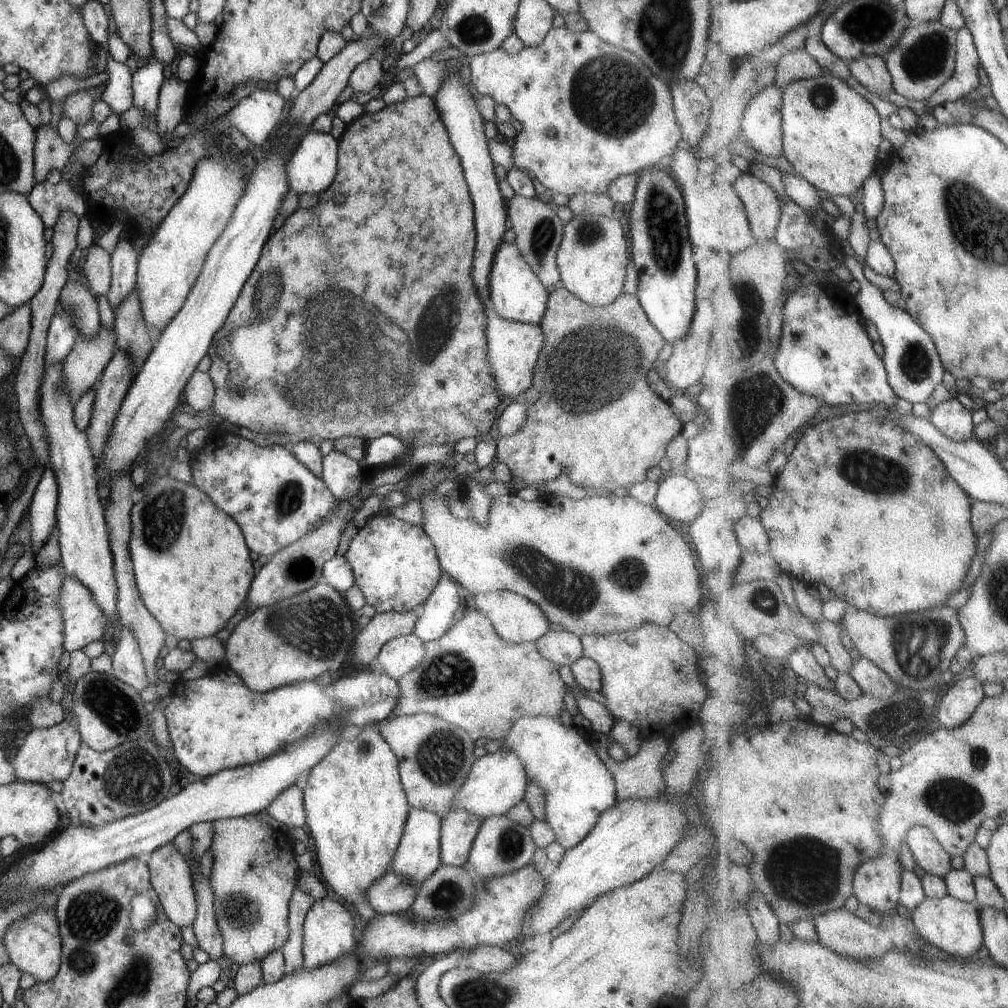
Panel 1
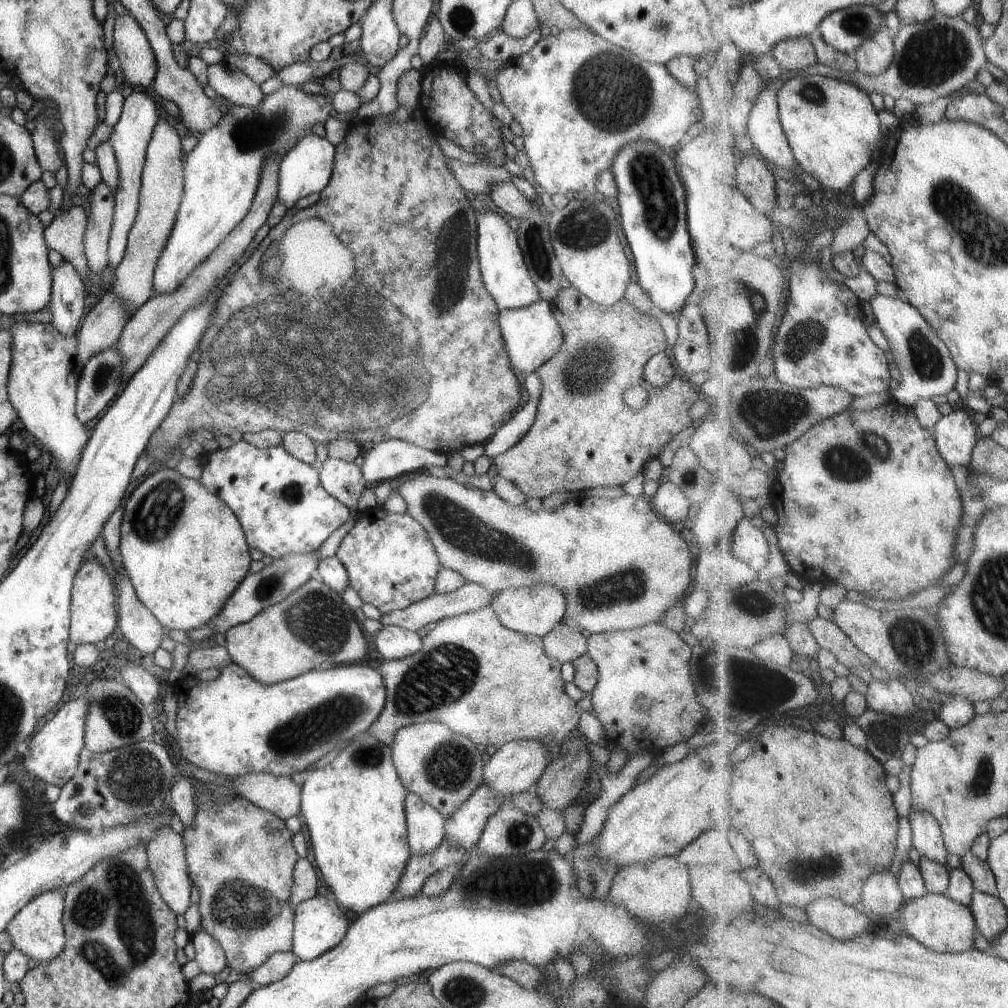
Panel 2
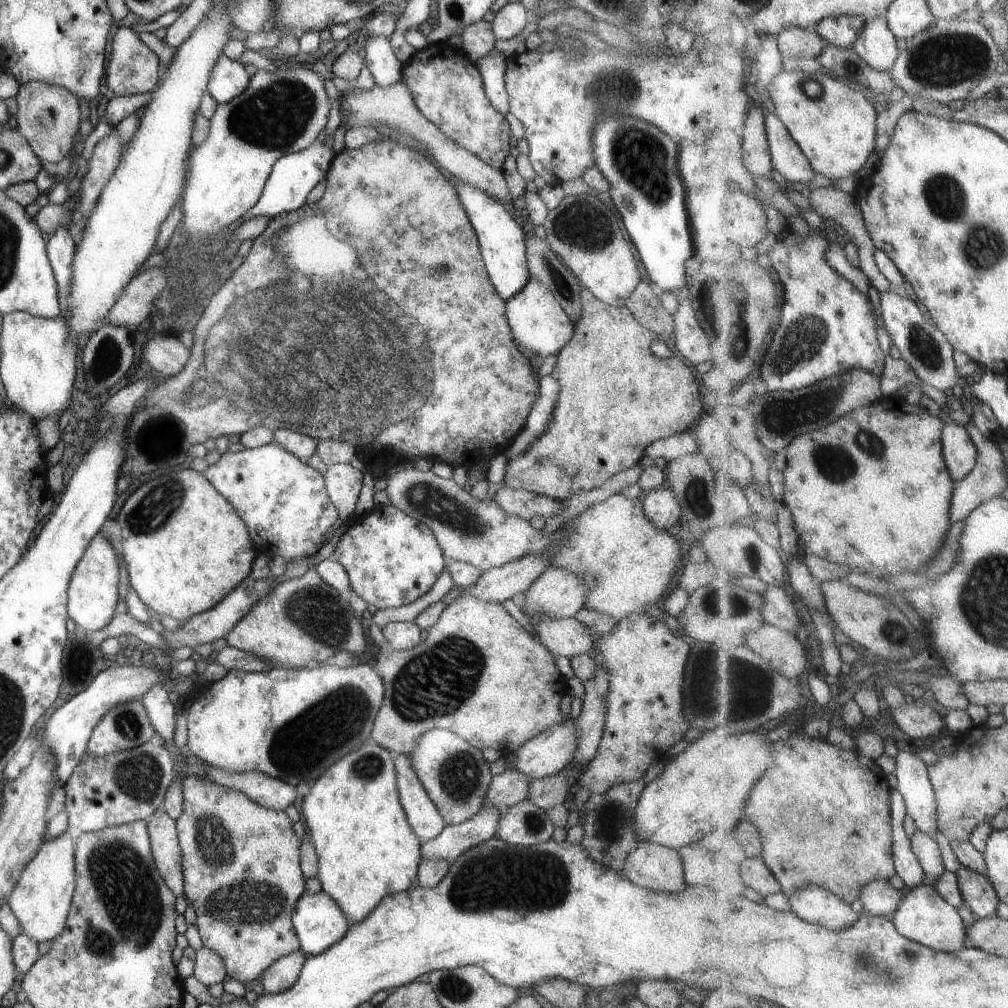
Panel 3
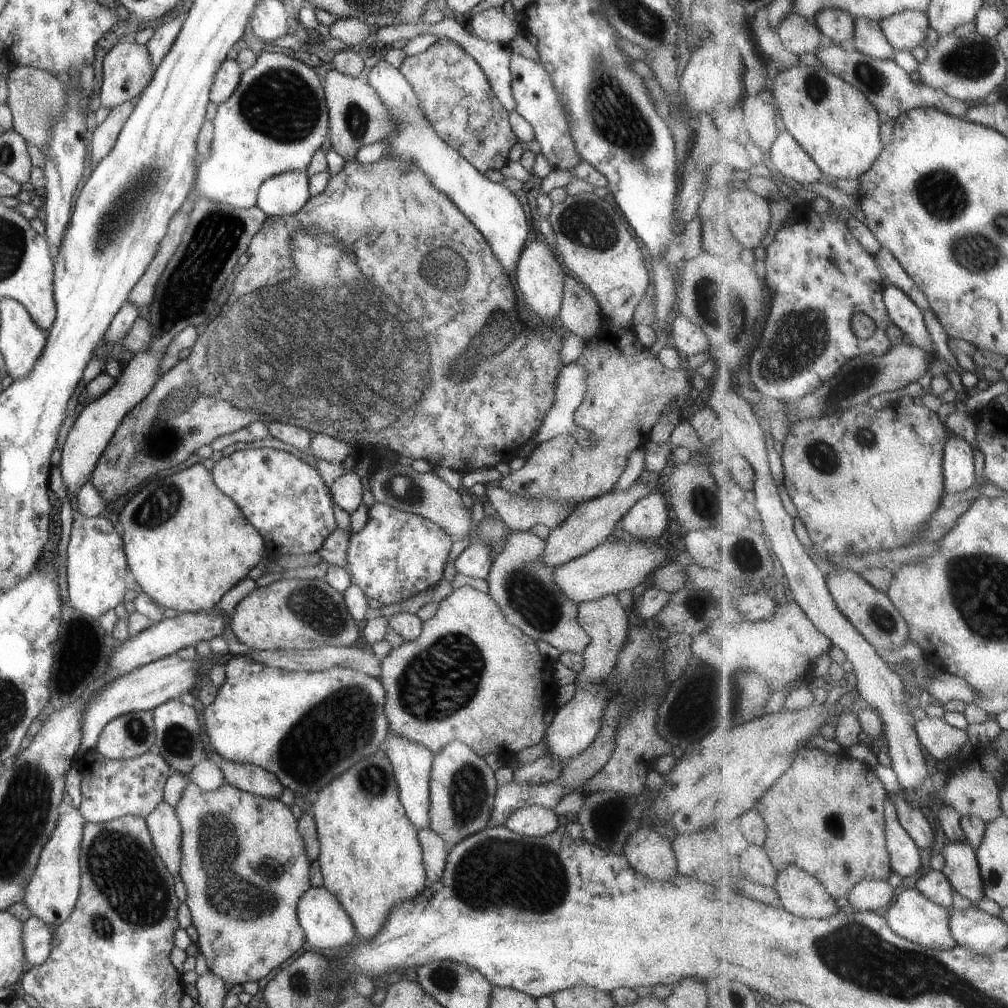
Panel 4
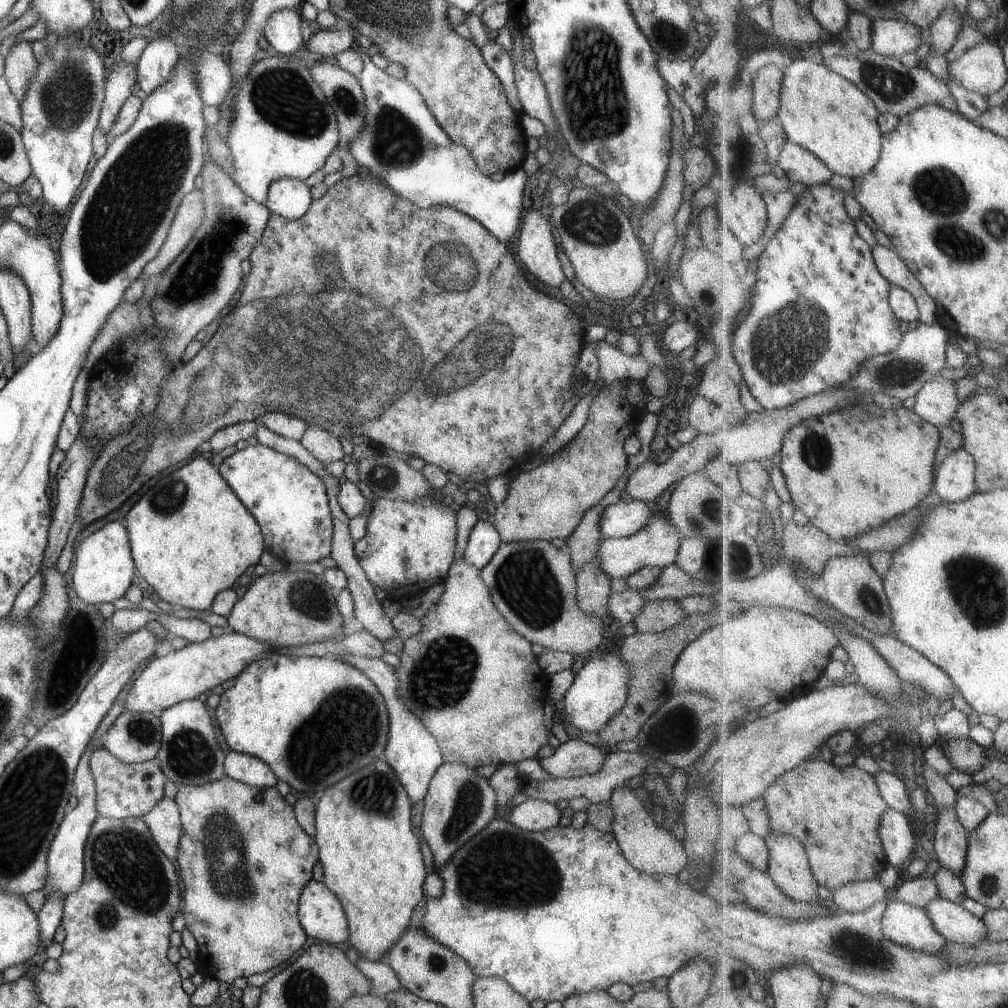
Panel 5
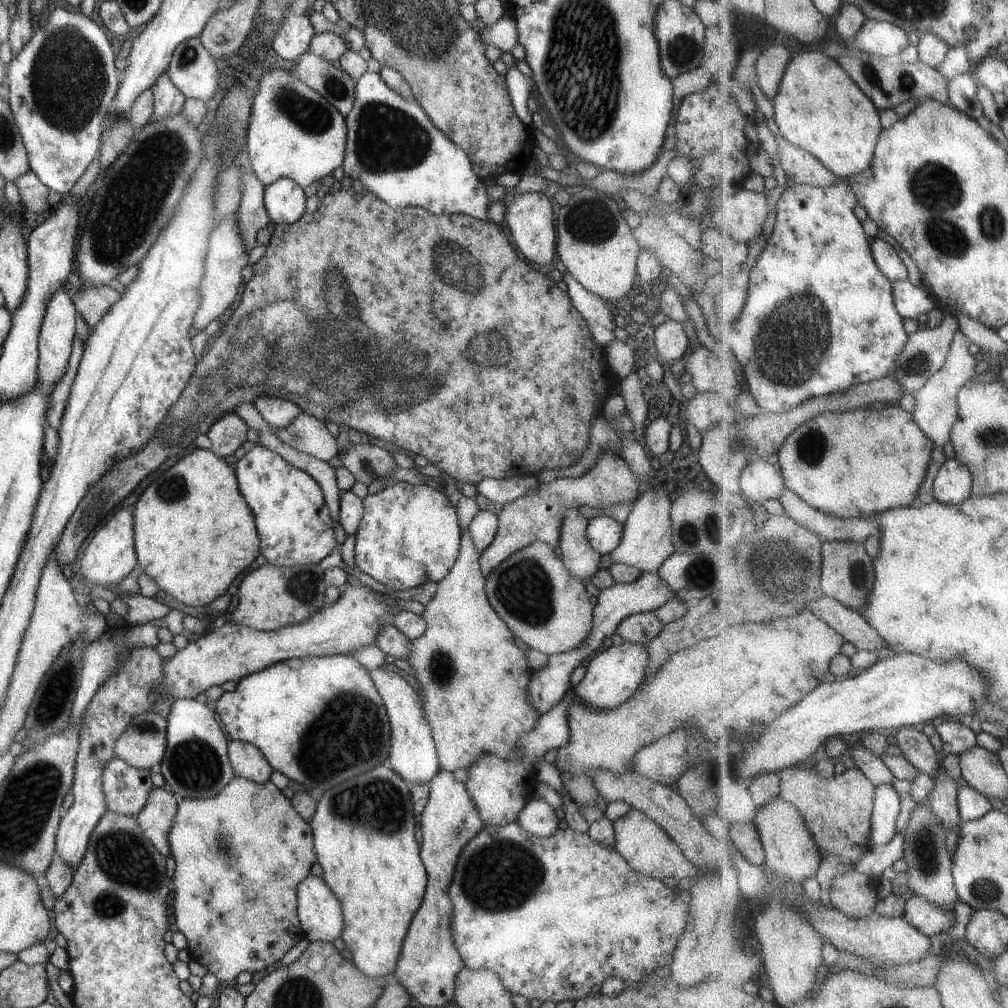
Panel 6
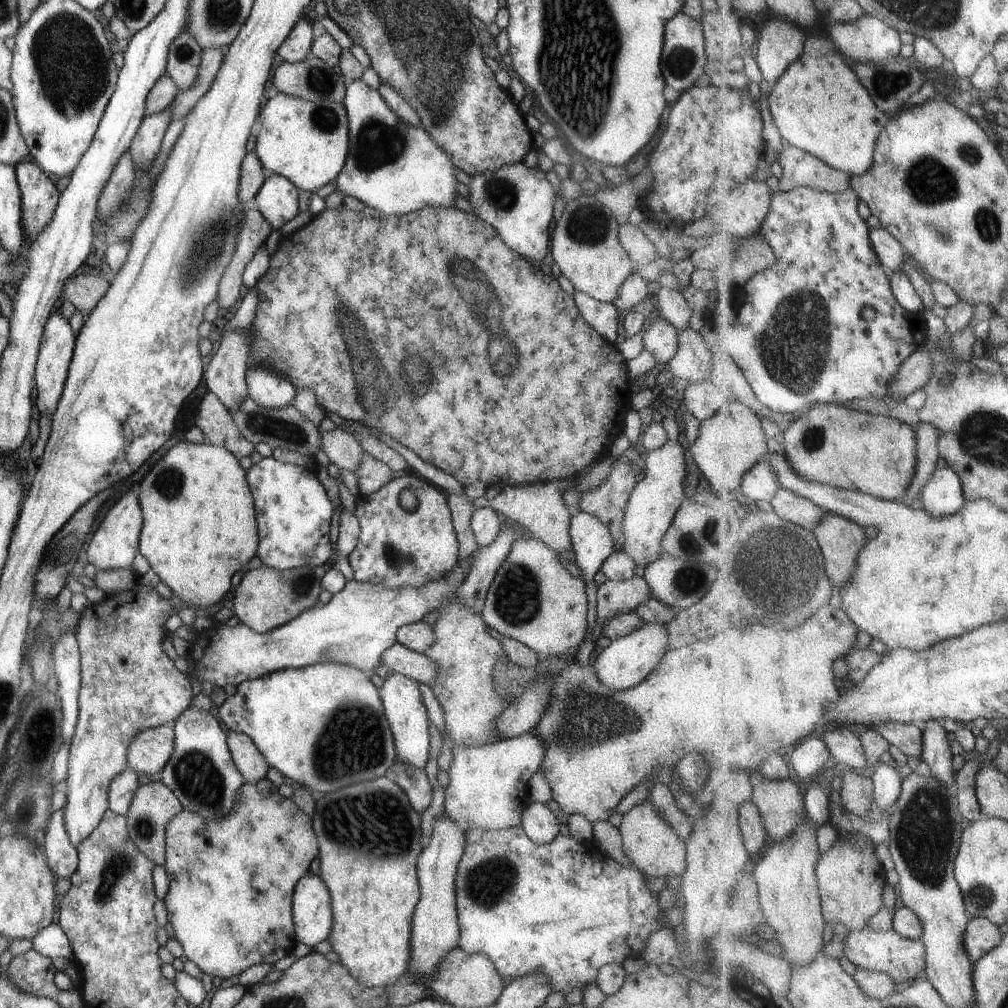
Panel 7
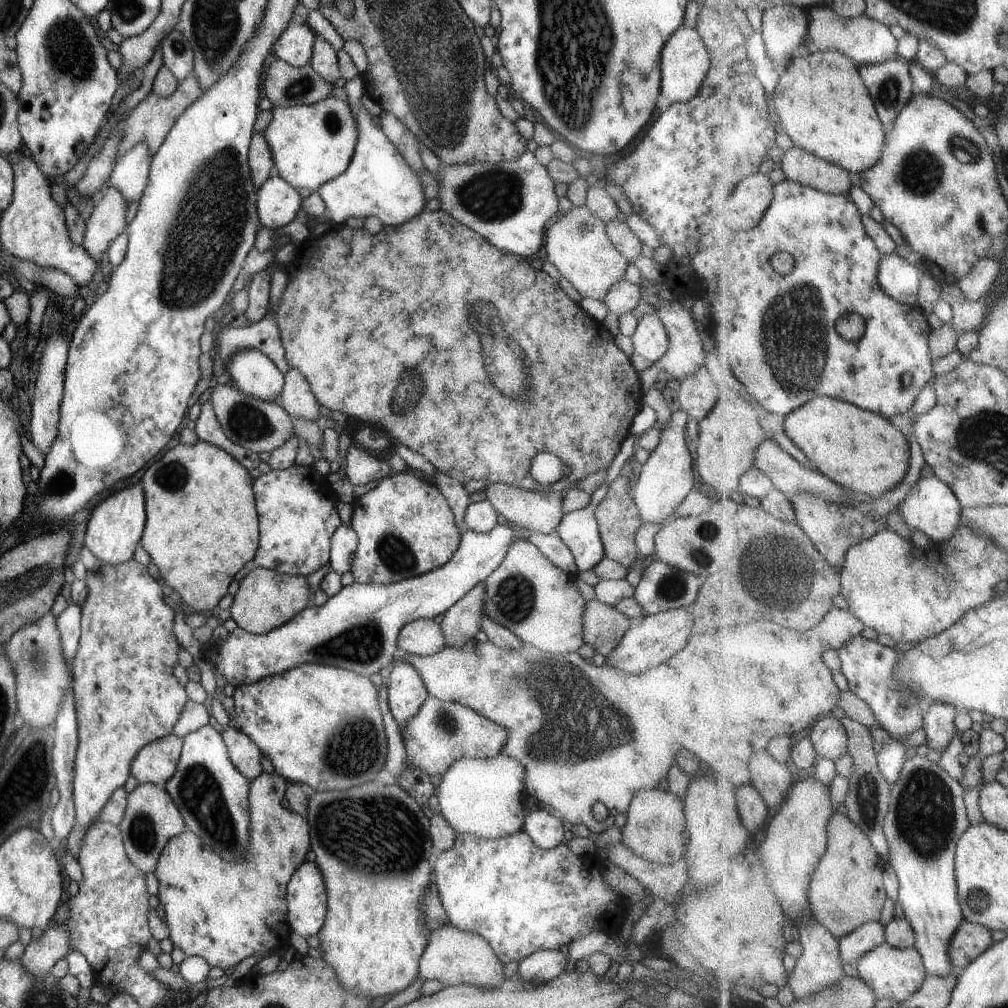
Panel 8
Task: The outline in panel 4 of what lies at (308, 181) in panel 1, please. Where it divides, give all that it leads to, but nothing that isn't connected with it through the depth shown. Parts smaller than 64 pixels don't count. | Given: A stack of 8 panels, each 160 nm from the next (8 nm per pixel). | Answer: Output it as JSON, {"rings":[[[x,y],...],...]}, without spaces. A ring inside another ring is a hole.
{"rings":[[[284,171],[261,183],[255,206],[266,216],[288,215],[297,212],[309,197],[305,171]]]}

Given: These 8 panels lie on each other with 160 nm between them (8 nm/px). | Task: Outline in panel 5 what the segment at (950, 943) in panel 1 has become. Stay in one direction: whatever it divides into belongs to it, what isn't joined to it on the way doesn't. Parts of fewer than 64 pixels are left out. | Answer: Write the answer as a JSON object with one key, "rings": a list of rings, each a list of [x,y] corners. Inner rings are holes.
{"rings":[[[889,901],[882,928],[894,943],[928,955],[941,953],[947,945],[945,937],[933,926],[928,912],[909,903]]]}

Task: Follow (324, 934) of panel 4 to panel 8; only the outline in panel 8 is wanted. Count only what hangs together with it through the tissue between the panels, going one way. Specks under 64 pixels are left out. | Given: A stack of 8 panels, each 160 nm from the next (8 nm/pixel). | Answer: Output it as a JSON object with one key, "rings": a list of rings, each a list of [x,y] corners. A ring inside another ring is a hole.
{"rings":[[[304,861],[286,887],[286,918],[290,932],[303,939],[317,935],[324,924],[326,889],[314,862]]]}

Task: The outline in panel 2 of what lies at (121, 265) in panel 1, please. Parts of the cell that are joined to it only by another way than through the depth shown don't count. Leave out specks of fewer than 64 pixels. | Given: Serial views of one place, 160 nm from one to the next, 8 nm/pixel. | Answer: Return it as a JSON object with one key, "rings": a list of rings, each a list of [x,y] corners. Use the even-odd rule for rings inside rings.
{"rings":[[[143,89],[140,90],[140,92],[131,92],[124,99],[119,118],[108,138],[108,144],[113,149],[118,170],[117,185],[113,195],[112,223],[106,248],[108,263],[113,268],[119,264],[123,256],[127,235],[137,212],[138,190],[142,166],[144,165],[144,154],[146,153],[146,146],[151,138],[155,123],[158,121],[157,108],[155,108],[153,96],[149,96]]]}

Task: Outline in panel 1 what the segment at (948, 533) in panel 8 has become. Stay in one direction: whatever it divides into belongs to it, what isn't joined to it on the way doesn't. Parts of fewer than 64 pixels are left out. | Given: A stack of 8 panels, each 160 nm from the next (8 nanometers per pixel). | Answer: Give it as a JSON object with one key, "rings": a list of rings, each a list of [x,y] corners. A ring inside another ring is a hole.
{"rings":[[[955,395],[941,405],[932,407],[931,422],[956,442],[974,439],[973,428],[977,422],[973,421],[972,409],[967,410]]]}

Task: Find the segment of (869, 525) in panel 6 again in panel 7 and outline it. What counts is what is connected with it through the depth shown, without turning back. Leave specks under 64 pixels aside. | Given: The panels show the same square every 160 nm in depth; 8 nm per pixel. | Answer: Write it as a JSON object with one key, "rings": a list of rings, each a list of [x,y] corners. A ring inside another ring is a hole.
{"rings":[[[784,488],[777,491],[770,504],[782,519],[811,530],[825,513],[829,513],[813,501]]]}

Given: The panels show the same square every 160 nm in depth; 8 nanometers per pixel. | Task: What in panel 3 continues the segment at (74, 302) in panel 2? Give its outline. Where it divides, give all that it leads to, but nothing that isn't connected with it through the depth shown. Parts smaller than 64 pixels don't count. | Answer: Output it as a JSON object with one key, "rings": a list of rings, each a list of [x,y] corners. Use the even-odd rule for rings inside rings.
{"rings":[[[63,225],[57,226],[48,236],[46,242],[46,257],[52,268],[56,280],[58,296],[64,298],[68,295],[70,287],[72,265],[70,264],[74,253],[74,242],[70,232]]]}

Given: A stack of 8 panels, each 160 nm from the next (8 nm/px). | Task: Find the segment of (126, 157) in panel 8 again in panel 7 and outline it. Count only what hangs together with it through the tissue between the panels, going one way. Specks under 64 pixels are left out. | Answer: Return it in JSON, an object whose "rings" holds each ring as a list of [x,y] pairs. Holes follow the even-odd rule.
{"rings":[[[170,104],[159,113],[143,117],[128,146],[133,168],[137,171],[145,171],[156,158],[159,144],[169,123]]]}

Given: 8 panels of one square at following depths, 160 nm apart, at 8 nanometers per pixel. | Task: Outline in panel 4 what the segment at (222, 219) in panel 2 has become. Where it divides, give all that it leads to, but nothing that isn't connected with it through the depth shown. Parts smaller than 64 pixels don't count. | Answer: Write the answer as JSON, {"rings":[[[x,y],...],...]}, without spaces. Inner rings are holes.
{"rings":[[[261,53],[247,70],[244,70],[239,77],[239,82],[233,91],[233,94],[229,95],[221,104],[216,106],[216,113],[212,120],[212,141],[210,146],[210,153],[205,159],[199,159],[199,165],[196,172],[196,178],[194,180],[195,190],[197,190],[197,197],[208,198],[209,201],[217,201],[223,205],[231,205],[237,208],[249,208],[256,204],[256,196],[258,188],[261,183],[273,175],[277,175],[279,172],[284,171],[305,171],[311,156],[328,134],[328,108],[324,97],[324,88],[321,81],[322,70],[311,68],[304,63],[290,58],[282,53]]]}

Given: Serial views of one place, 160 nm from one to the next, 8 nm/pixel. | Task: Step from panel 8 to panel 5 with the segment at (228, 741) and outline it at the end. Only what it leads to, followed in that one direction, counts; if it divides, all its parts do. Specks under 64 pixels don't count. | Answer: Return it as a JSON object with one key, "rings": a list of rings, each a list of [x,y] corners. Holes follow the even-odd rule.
{"rings":[[[229,750],[224,756],[224,774],[250,787],[266,789],[275,786],[273,771],[261,759]]]}

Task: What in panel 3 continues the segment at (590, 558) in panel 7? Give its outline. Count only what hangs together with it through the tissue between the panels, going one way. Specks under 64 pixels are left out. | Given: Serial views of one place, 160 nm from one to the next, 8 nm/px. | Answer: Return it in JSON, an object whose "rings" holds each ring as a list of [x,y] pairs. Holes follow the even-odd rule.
{"rings":[[[661,486],[644,493],[641,497],[644,517],[654,527],[665,529],[673,526],[680,516],[680,506],[675,495]]]}

